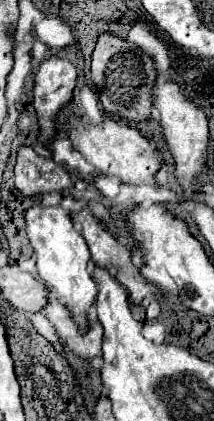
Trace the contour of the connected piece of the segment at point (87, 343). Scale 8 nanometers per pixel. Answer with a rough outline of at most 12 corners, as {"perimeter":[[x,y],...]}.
{"perimeter":[[50,297],[44,307],[58,337],[82,359],[102,355],[102,325],[80,329],[70,311]]}

